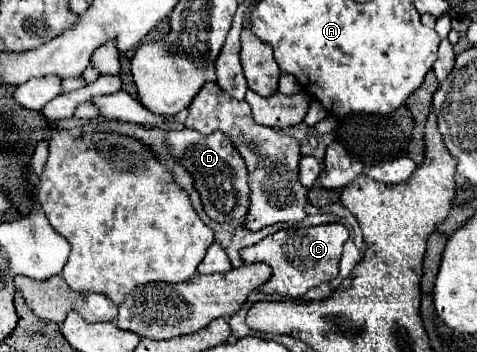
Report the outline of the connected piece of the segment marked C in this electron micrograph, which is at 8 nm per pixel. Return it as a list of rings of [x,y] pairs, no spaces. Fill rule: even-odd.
[[[320,224],[304,228],[302,234],[296,230],[278,230],[254,246],[242,248],[240,256],[244,262],[266,262],[272,268],[272,278],[260,286],[260,292],[280,294],[290,298],[304,296],[310,288],[330,282],[338,274],[338,260],[342,246],[348,240],[348,228],[344,224]]]

